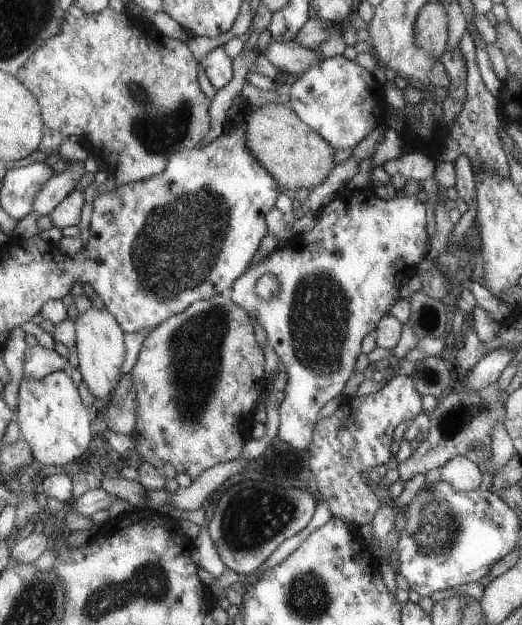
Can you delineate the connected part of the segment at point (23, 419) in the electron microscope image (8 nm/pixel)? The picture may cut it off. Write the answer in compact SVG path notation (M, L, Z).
M59 370L41 379L25 376L21 383L20 396L22 400L17 411L17 421L21 427L21 437L32 443L37 460L45 465L67 465L75 459L81 459L89 451L93 443L91 423L94 412L83 403L79 387L65 371Z

